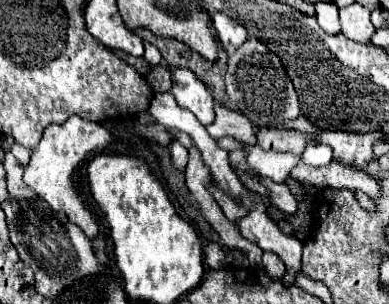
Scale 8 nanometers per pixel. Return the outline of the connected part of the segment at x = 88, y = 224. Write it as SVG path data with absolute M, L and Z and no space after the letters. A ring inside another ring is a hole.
M71 115L63 125L49 125L43 131L43 137L37 149L33 149L31 161L25 167L25 175L23 175L23 181L29 189L33 189L41 199L45 199L55 211L63 211L67 217L71 217L71 221L79 225L87 237L95 237L99 225L95 223L91 211L77 197L75 187L71 183L71 173L89 151L101 149L107 143L109 143L109 131L101 123L91 123L77 115Z

